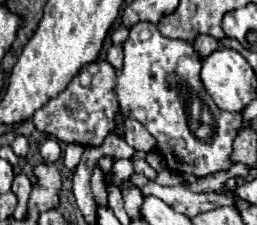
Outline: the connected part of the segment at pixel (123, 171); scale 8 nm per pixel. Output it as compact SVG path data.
M114 160L114 166L110 170L110 182L120 186L124 180L128 180L134 174L130 160Z

